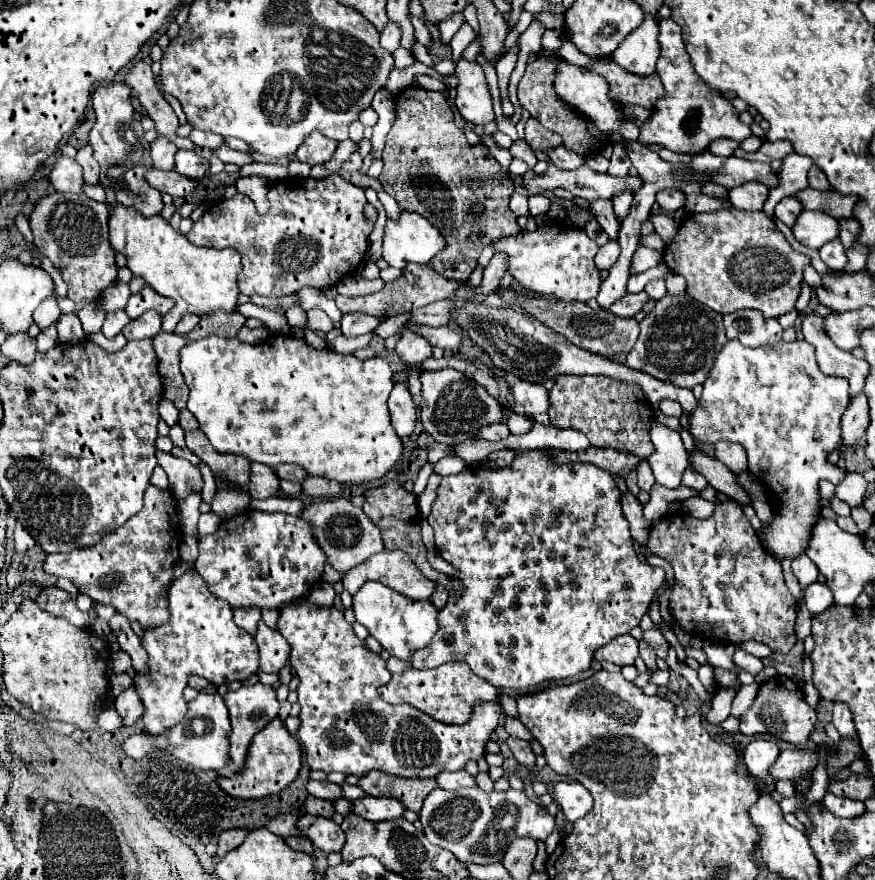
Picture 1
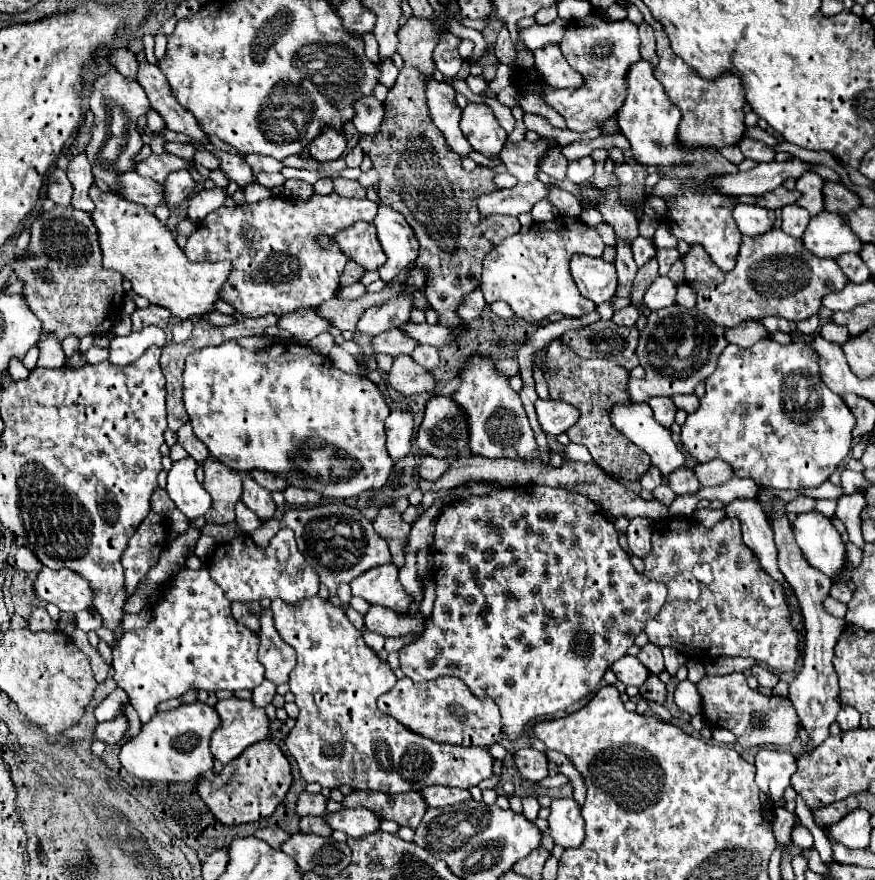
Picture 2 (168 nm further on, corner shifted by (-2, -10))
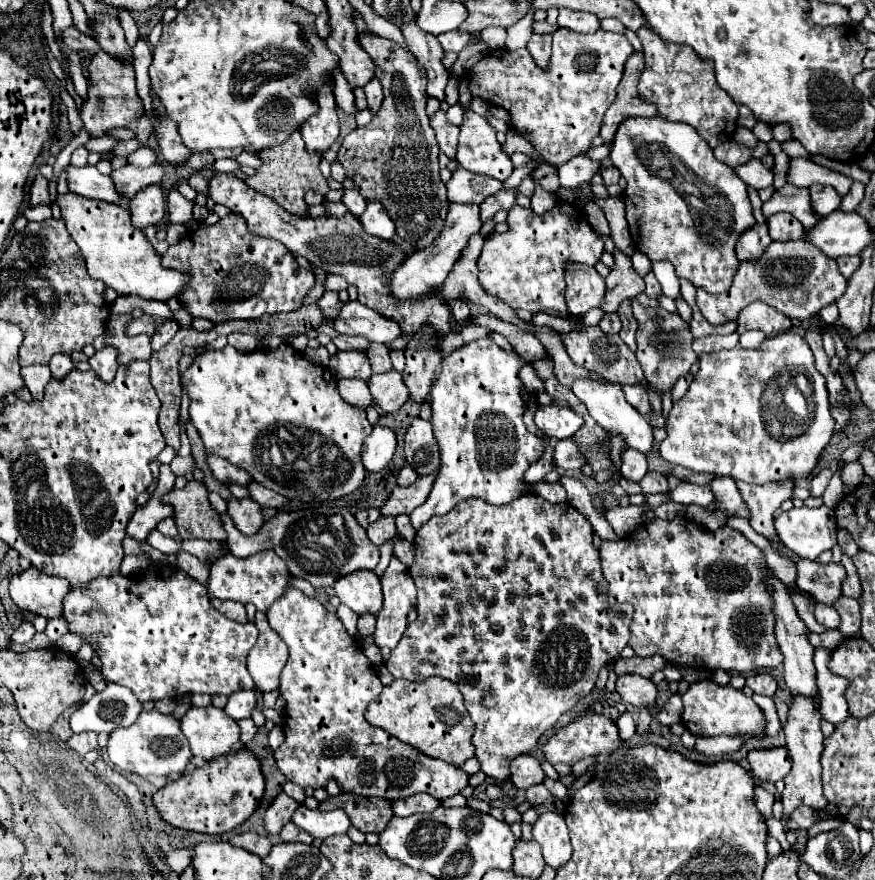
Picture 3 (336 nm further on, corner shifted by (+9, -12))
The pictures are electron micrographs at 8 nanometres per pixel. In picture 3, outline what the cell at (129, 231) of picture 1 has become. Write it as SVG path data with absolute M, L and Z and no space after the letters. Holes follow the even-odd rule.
M58 194L56 204L62 212L70 238L78 244L86 262L88 276L102 280L108 288L114 288L120 296L138 294L146 300L174 298L178 290L186 286L186 274L178 270L166 270L160 266L160 256L146 240L144 232L134 230L130 212L120 204L94 202L90 198L78 198L78 194Z

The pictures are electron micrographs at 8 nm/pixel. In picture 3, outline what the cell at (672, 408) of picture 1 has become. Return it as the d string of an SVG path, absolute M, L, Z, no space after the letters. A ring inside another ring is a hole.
M634 384L634 386L622 386L626 400L642 414L646 416L650 412L650 400L648 400L648 392L642 384Z

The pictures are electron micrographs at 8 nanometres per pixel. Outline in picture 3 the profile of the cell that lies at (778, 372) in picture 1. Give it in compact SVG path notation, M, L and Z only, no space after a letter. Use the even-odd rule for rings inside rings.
M788 330L774 338L766 338L758 350L736 346L716 354L702 354L698 376L684 398L674 402L668 412L666 440L660 444L660 456L670 464L694 472L712 472L716 476L730 476L754 484L766 484L770 480L796 482L812 474L822 450L834 436L834 424L826 378L814 370L814 354L810 354L806 340L794 330Z

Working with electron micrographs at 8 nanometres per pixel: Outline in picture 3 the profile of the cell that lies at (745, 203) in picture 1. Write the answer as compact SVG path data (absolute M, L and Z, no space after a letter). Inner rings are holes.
M756 224L754 228L746 230L738 244L736 244L736 258L740 262L758 262L758 258L764 254L766 246L772 242L768 236L768 226L766 224Z

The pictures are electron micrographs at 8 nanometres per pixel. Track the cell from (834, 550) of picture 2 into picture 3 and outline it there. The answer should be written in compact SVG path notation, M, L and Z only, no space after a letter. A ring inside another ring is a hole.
M806 506L792 508L790 512L782 512L774 526L780 542L808 560L818 558L836 544L836 518L828 506L816 510Z

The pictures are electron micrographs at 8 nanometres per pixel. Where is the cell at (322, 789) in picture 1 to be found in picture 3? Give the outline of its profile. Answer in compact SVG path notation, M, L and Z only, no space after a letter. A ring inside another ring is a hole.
M280 792L280 794L272 800L272 804L266 808L266 812L264 812L264 828L266 828L266 832L268 832L270 836L280 834L282 826L284 826L286 822L290 822L290 818L292 818L292 814L294 814L294 810L296 810L298 806L300 806L300 804L298 804L296 800L292 800L292 798L286 796L284 792Z

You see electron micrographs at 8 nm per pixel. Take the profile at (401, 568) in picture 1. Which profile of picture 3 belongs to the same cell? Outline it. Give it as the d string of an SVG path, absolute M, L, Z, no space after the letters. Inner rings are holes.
M356 570L334 582L334 594L354 614L378 614L382 608L380 580L372 570Z

